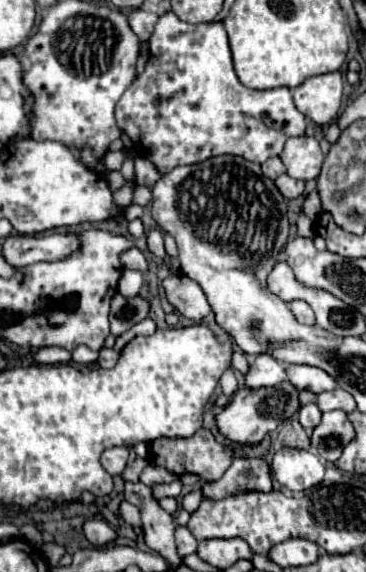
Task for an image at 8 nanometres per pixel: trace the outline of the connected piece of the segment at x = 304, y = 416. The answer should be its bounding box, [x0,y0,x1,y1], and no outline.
[298,404,320,428]

